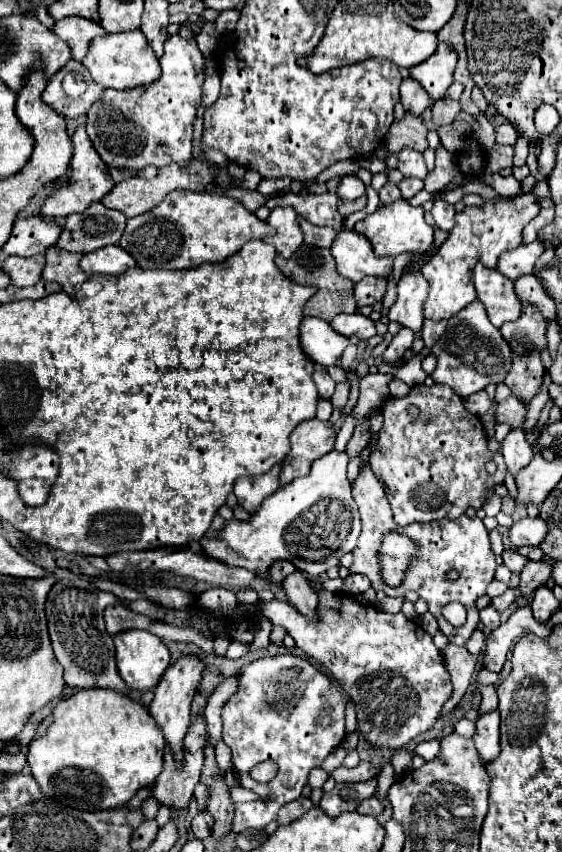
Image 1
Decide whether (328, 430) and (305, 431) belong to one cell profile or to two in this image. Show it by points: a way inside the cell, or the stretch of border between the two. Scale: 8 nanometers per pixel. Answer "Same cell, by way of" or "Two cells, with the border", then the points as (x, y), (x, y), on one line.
Same cell, by way of (316, 424)

